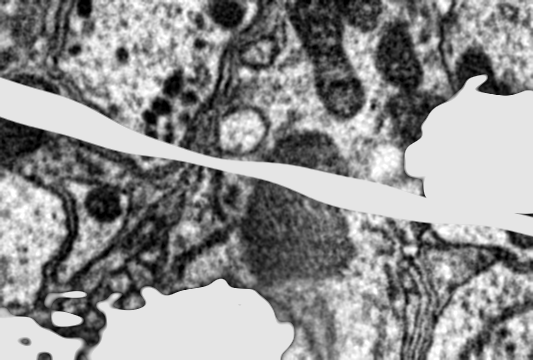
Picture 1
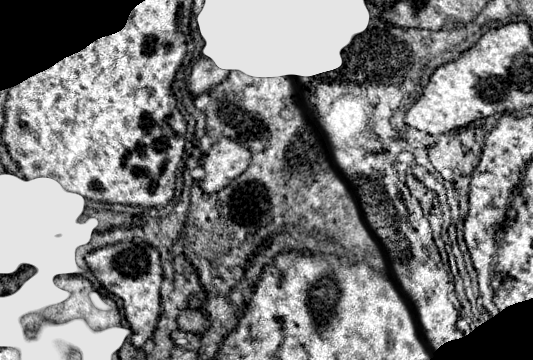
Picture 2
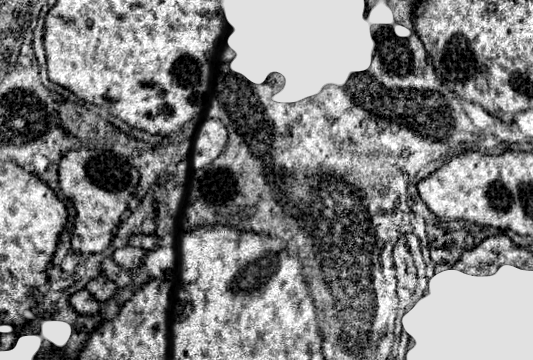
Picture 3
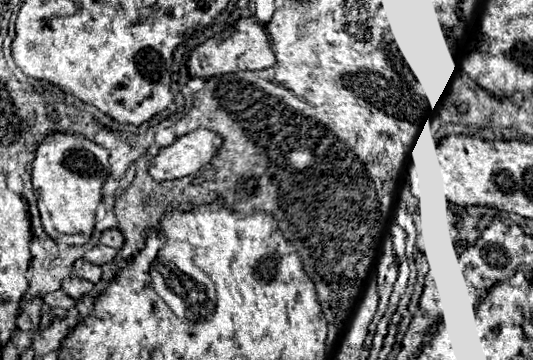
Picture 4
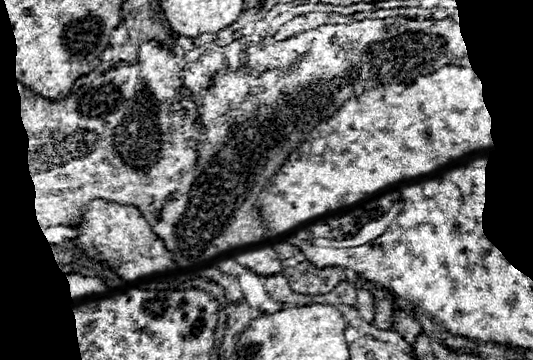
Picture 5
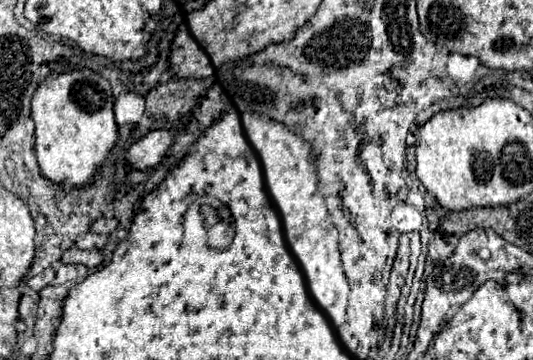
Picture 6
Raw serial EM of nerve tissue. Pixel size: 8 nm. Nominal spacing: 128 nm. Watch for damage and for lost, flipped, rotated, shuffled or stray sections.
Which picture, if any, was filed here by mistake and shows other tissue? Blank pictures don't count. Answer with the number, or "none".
none

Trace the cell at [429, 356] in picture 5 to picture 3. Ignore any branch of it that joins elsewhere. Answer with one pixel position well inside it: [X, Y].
[84, 303]

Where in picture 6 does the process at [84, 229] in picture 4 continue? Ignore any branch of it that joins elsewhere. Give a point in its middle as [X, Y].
[75, 129]

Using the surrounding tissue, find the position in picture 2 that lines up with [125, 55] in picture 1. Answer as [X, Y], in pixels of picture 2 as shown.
[96, 151]

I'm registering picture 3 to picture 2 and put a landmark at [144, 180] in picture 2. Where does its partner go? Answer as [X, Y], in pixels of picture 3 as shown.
[159, 123]

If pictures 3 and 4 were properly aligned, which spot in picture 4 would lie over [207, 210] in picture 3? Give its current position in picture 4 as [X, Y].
[214, 218]

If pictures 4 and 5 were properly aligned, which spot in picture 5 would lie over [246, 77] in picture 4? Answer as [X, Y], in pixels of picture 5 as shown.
[168, 236]

